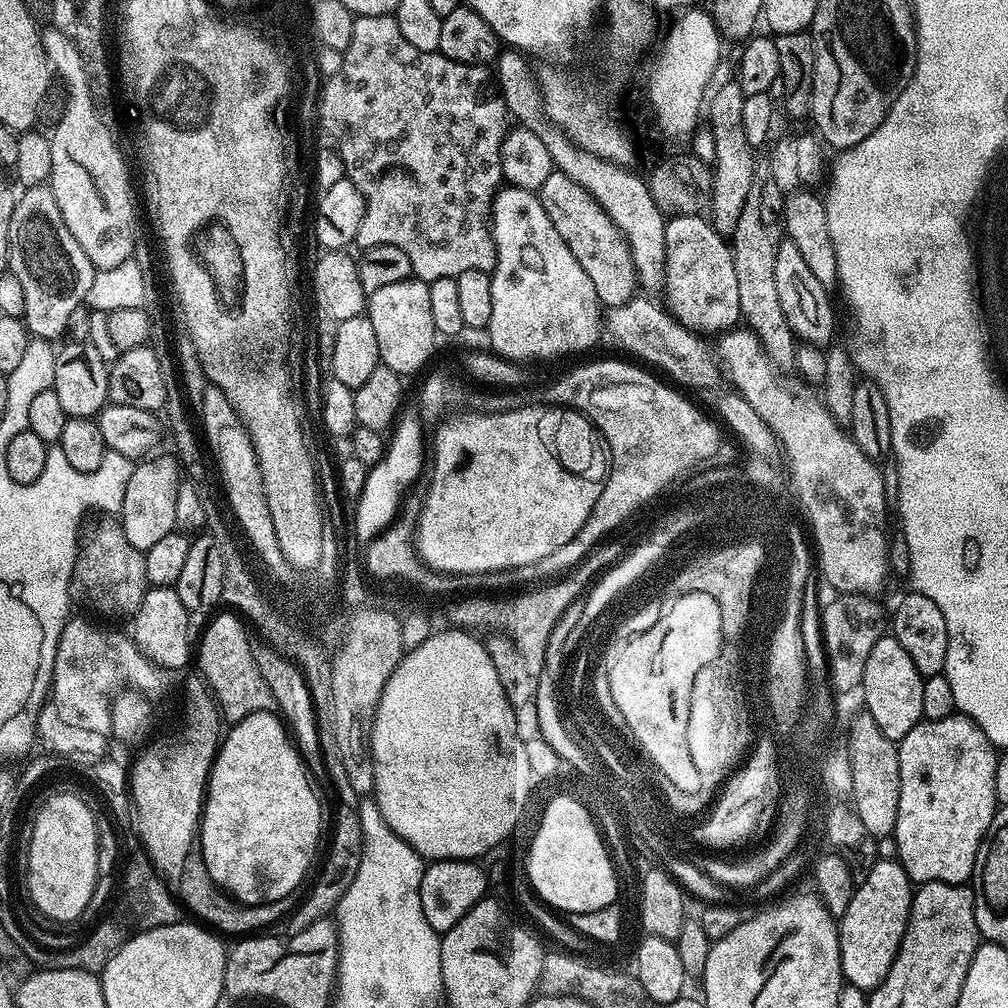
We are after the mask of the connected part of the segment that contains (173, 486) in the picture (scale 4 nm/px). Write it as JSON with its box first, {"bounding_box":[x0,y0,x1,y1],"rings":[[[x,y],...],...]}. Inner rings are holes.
{"bounding_box":[118,456,182,553],"rings":[[[155,456],[141,459],[133,467],[130,482],[126,482],[126,494],[122,498],[122,506],[118,513],[118,520],[123,525],[127,541],[142,553],[150,550],[150,546],[155,546],[160,539],[166,538],[166,534],[177,531],[175,510],[179,486],[182,483],[182,472],[180,468],[179,472],[170,457]]]}

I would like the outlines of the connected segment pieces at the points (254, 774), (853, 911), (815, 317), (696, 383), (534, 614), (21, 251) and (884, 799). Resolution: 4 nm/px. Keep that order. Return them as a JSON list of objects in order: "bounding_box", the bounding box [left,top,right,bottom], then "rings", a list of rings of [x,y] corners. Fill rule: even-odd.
[{"bounding_box":[198,711,320,904],"rings":[[[275,711],[255,712],[231,725],[223,737],[220,750],[216,754],[216,760],[212,763],[212,773],[208,775],[204,811],[198,829],[198,850],[204,856],[204,870],[207,879],[224,889],[225,893],[233,900],[242,904],[265,904],[266,902],[274,902],[283,896],[293,895],[297,891],[295,888],[303,882],[304,875],[307,874],[308,867],[311,866],[312,859],[316,856],[316,843],[320,840],[320,800],[316,797],[311,782],[313,783],[310,779],[310,773],[285,721]]]},{"bounding_box":[838,859,913,990],"rings":[[[899,859],[877,860],[870,874],[853,887],[850,906],[846,906],[846,914],[838,918],[840,970],[847,983],[871,990],[890,974],[890,966],[908,929],[913,891],[913,881],[909,880]]]},{"bounding_box":[774,239,834,345],"rings":[[[781,239],[776,245],[774,283],[777,285],[782,312],[786,316],[787,324],[793,335],[805,343],[827,345],[834,332],[834,310],[830,302],[831,295],[813,275],[813,271],[809,269],[802,253],[792,239]]]},{"bounding_box":[607,294,718,389],"rings":[[[637,294],[622,306],[607,309],[607,335],[609,332],[629,352],[627,353],[629,357],[637,356],[632,358],[637,361],[645,360],[645,362],[640,361],[645,365],[657,364],[665,372],[663,373],[665,377],[673,376],[668,378],[675,381],[677,385],[685,384],[685,386],[680,385],[685,389],[710,387],[715,382],[716,376],[718,377],[718,366],[709,347],[707,350],[695,331],[681,324],[672,312],[664,308],[660,309],[652,300],[655,299]]]},{"bounding_box":[448,570,590,674],"rings":[[[571,570],[551,582],[524,590],[521,596],[508,600],[505,604],[496,604],[484,596],[472,596],[469,600],[460,600],[448,608],[448,624],[473,634],[480,632],[505,632],[503,634],[510,641],[515,650],[522,656],[526,666],[532,673],[538,674],[543,668],[544,656],[548,652],[547,640],[555,630],[555,624],[566,613],[566,608],[575,600],[583,597],[589,591],[590,582],[585,570]]]},{"bounding_box":[8,184,97,342],"rings":[[[35,184],[32,188],[24,188],[16,197],[14,214],[10,214],[8,271],[12,272],[14,278],[18,278],[18,283],[22,285],[26,298],[22,319],[29,333],[35,339],[56,342],[56,339],[67,330],[76,307],[87,301],[88,291],[94,282],[97,269],[92,267],[90,258],[86,258],[82,246],[78,246],[74,234],[66,230],[66,222],[62,222],[62,210],[58,210],[58,202],[48,184]]]},{"bounding_box":[847,710,900,837],"rings":[[[860,710],[848,728],[847,766],[847,775],[853,780],[851,803],[858,818],[862,818],[862,826],[866,826],[866,830],[870,830],[870,834],[875,837],[893,835],[898,822],[900,793],[898,748],[893,740],[882,734],[882,730],[878,730],[878,722],[874,722],[866,710]]]}]

